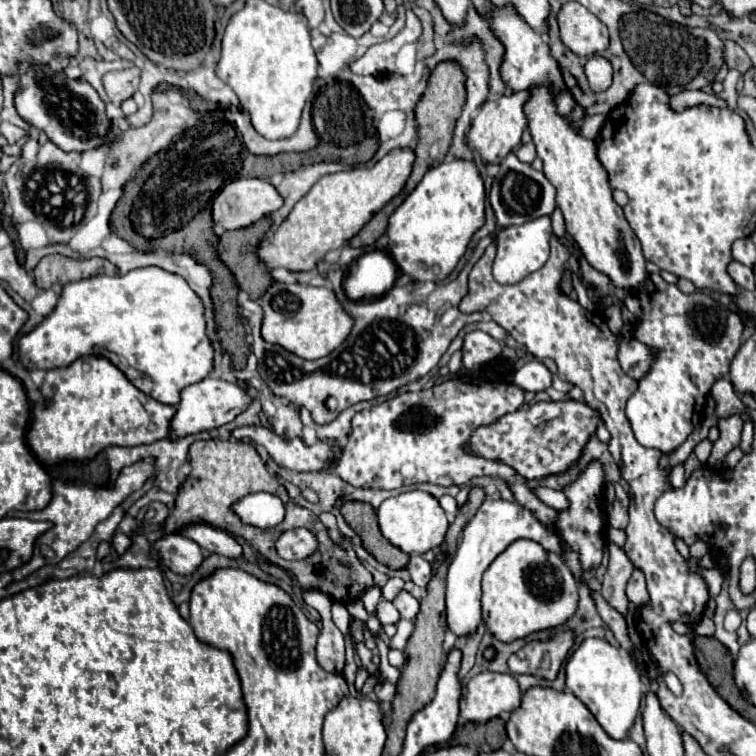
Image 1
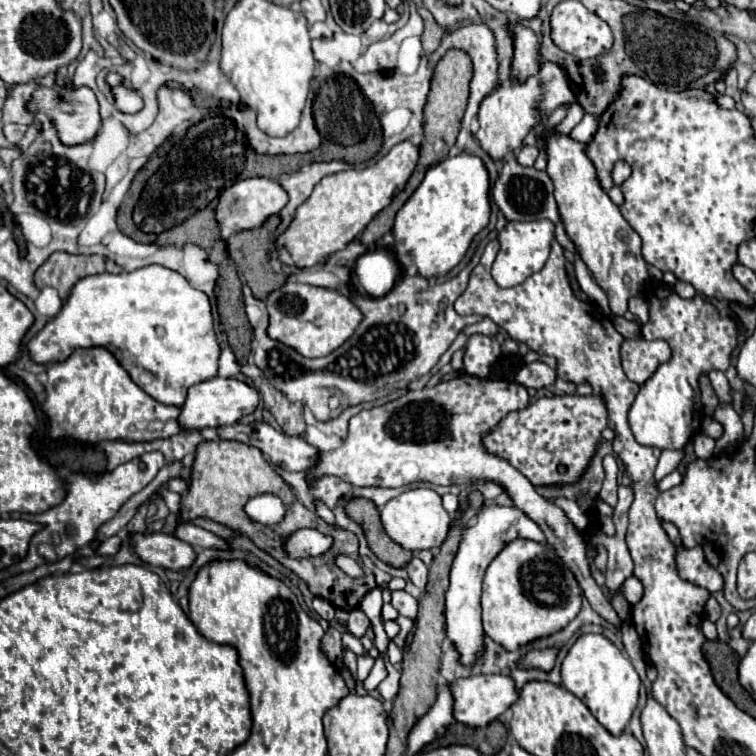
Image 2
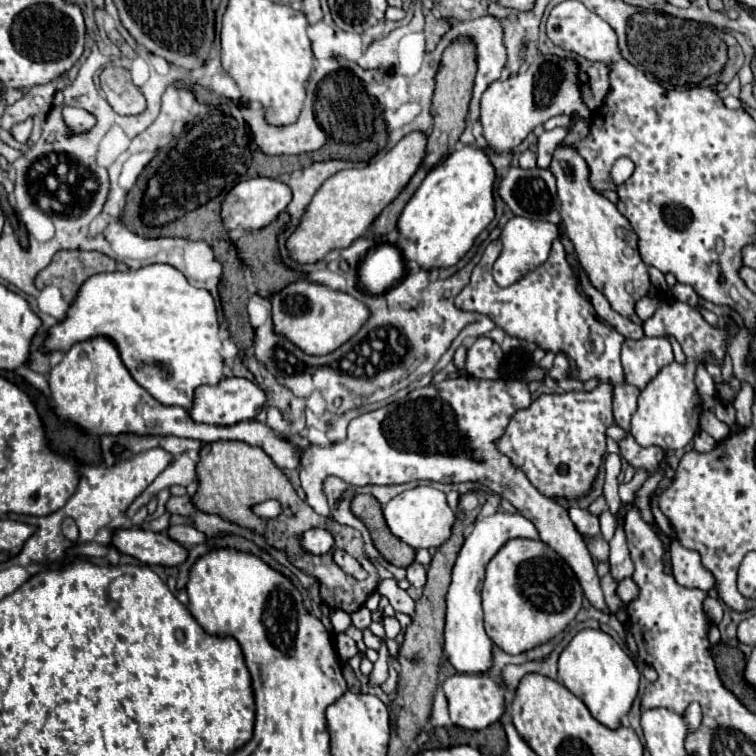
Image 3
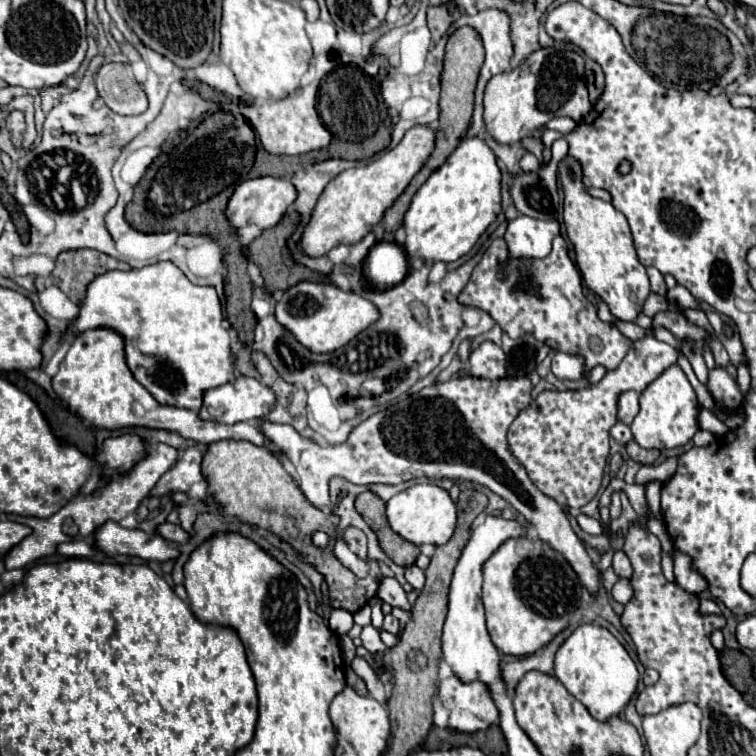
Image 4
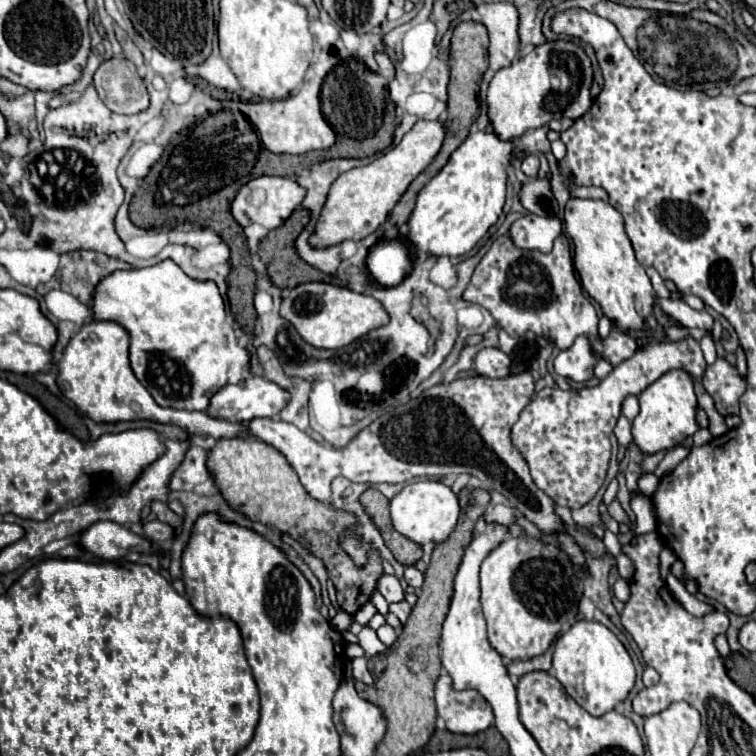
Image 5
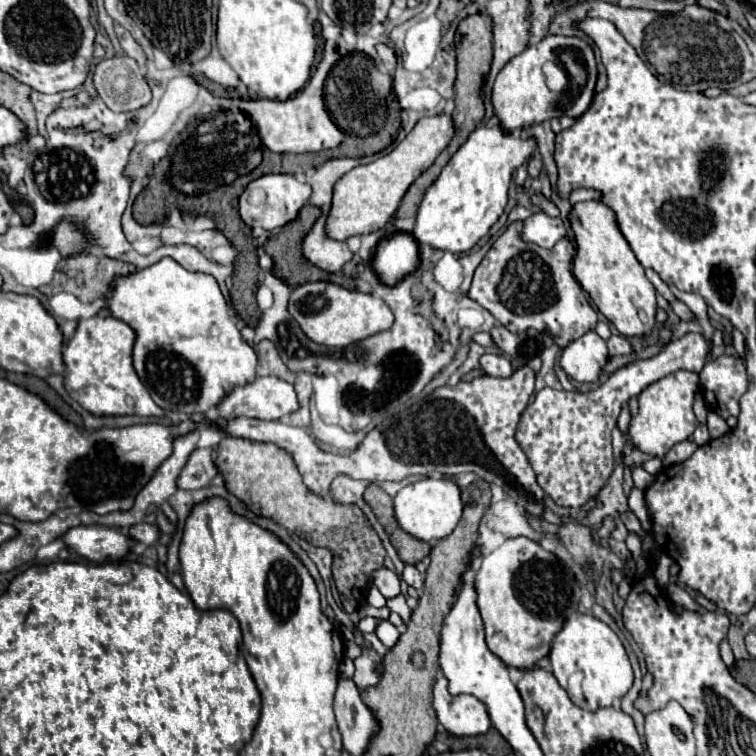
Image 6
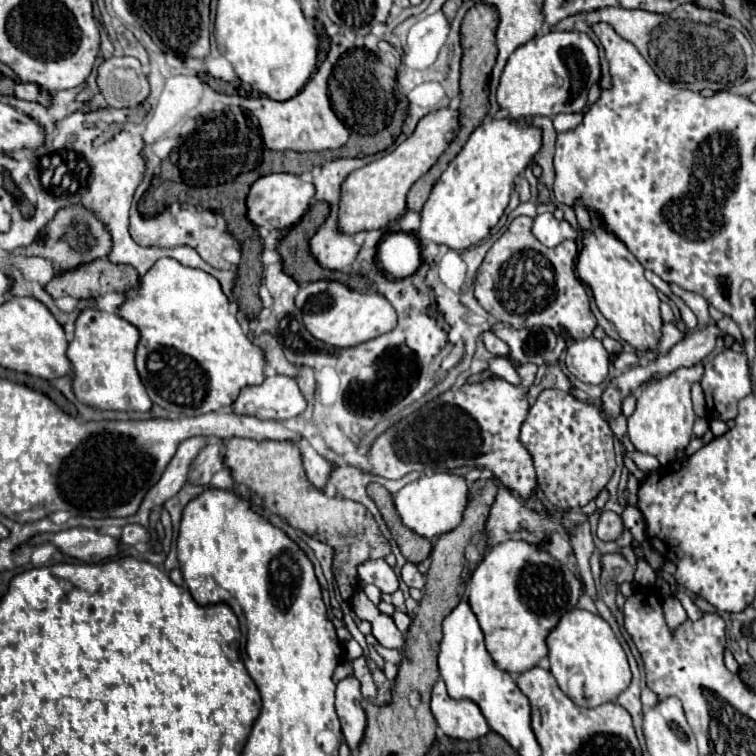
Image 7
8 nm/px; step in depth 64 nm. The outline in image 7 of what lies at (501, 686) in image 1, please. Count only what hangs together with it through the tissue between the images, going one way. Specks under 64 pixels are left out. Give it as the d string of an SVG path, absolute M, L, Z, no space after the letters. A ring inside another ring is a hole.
M442 680L432 690L432 714L438 728L450 738L478 740L490 730L480 708L472 700L452 700Z

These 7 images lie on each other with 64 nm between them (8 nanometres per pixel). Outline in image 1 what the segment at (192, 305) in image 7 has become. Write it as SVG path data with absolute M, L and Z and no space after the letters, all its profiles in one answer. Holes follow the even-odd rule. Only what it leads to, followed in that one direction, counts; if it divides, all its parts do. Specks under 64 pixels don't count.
M156 266L138 268L122 276L92 276L88 280L66 284L58 298L56 310L30 334L20 338L20 360L26 370L68 366L84 354L104 354L136 388L170 406L180 402L180 392L186 386L204 380L214 370L214 348L206 334L202 298L186 284L182 276L164 272Z

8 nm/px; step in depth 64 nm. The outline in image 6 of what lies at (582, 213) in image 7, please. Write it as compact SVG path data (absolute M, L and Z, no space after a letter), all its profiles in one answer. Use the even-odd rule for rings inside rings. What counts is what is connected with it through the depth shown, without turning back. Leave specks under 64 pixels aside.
M580 188L580 190L574 190L574 192L570 194L570 204L574 206L574 204L584 202L584 200L596 200L598 196L600 196L600 194L594 192L594 190L584 190L584 188Z

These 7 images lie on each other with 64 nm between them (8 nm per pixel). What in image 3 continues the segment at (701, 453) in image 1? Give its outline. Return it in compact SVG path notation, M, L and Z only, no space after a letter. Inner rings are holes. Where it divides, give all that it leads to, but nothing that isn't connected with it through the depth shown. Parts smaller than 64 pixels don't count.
M704 431L698 432L693 439L694 448L699 452L708 452L714 448L717 442Z

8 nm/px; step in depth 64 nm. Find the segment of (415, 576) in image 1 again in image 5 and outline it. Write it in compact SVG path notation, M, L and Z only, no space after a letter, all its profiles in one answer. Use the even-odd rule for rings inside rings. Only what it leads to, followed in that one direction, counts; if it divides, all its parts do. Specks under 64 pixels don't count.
M406 566L406 570L404 570L404 580L408 582L408 586L420 590L420 586L422 586L422 582L424 582L424 574L418 572L416 566Z

